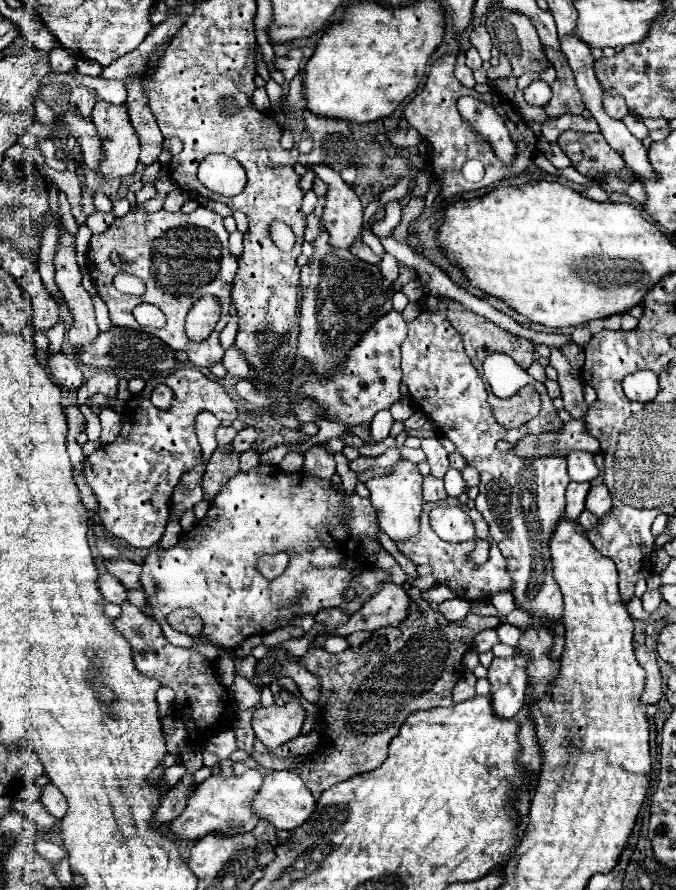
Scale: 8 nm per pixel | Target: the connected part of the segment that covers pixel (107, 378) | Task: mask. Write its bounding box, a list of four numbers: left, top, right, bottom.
[77,370,117,406]

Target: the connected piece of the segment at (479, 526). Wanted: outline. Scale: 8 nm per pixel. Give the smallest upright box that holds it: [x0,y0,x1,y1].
[465,509,489,538]

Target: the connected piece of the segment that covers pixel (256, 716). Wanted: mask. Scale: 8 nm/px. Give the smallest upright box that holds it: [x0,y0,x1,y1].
[253,698,305,748]

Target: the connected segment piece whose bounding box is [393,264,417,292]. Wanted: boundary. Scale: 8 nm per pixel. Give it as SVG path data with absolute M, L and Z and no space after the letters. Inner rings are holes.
M399 264L399 277L393 282L393 290L395 292L401 290L411 280L417 280L417 270Z

